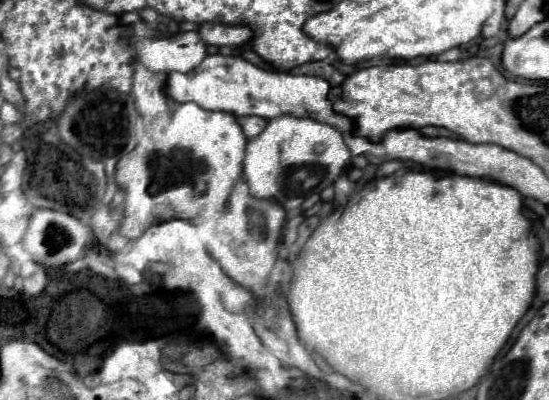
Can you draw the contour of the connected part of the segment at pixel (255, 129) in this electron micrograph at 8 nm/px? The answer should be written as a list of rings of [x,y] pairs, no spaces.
[[[247,116],[247,118],[239,118],[239,124],[241,128],[245,128],[245,136],[251,140],[261,134],[261,130],[267,126],[267,120],[259,116]]]

